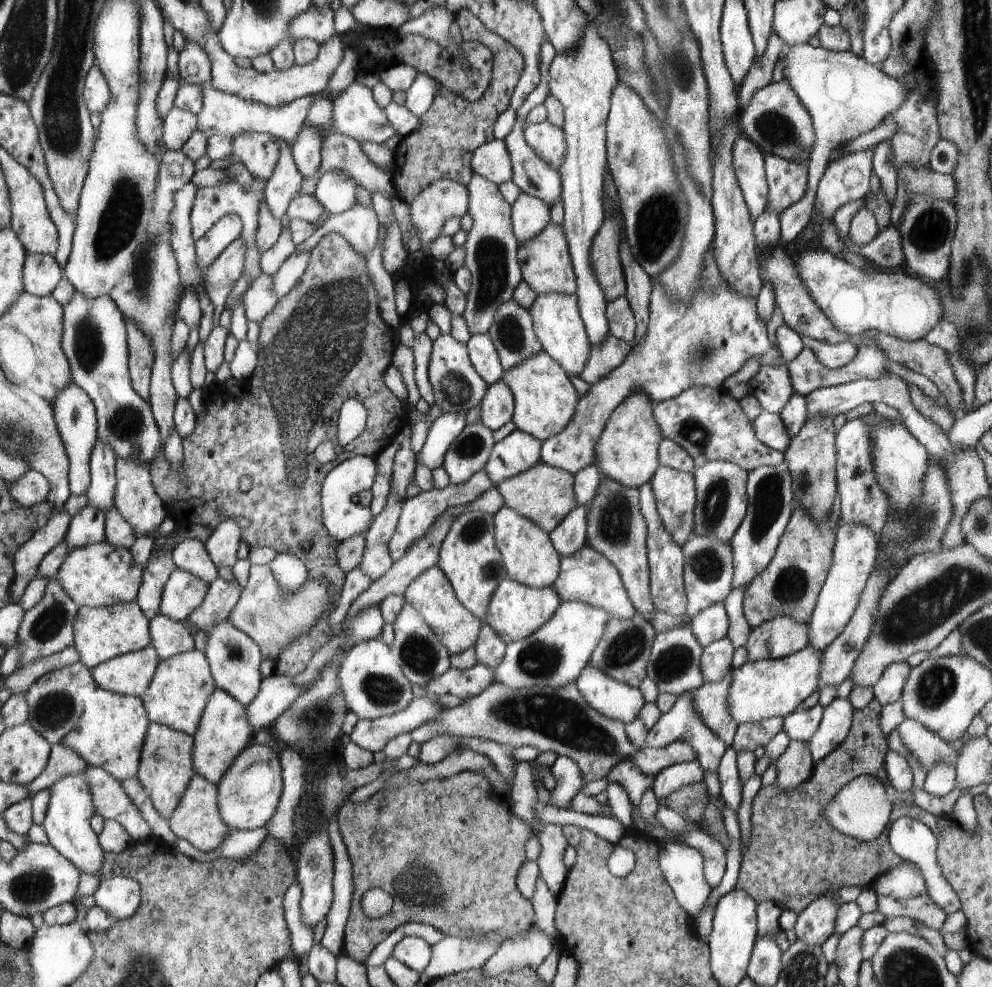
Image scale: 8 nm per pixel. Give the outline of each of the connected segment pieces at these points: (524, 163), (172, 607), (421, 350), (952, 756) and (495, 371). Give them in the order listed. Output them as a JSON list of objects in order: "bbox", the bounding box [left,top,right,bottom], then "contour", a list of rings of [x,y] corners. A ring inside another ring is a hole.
[{"bbox":[501,37,562,206],"contour":[[[545,37],[545,41],[541,43],[540,47],[540,82],[538,86],[532,90],[530,94],[525,98],[522,106],[515,110],[515,123],[510,129],[510,132],[505,136],[501,137],[504,144],[507,146],[508,154],[510,155],[510,160],[512,161],[512,178],[511,181],[520,187],[522,193],[526,193],[535,196],[537,199],[544,201],[548,206],[552,206],[554,203],[561,201],[562,185],[560,180],[560,175],[557,170],[554,170],[548,163],[545,163],[539,155],[532,150],[531,146],[524,138],[524,127],[525,121],[527,120],[527,114],[538,105],[543,105],[547,96],[549,95],[548,90],[548,71],[550,63],[554,60],[555,48],[550,44],[550,41]]]},{"bbox":[159,569,209,622],"contour":[[[174,569],[159,598],[159,614],[183,622],[199,608],[209,584],[182,569]]]},{"bbox":[411,332,435,407],"contour":[[[424,332],[414,337],[411,349],[415,360],[415,381],[422,399],[431,407],[435,404],[433,386],[428,378],[429,360],[433,342]]]},{"bbox":[888,719,959,789],"contour":[[[904,719],[890,734],[888,746],[902,755],[912,769],[912,789],[923,789],[926,775],[939,763],[954,767],[959,761],[959,752],[951,748],[919,722]]]},{"bbox":[467,333,504,386],"contour":[[[488,333],[471,336],[467,342],[467,351],[474,370],[488,386],[496,384],[502,378],[504,370]]]}]

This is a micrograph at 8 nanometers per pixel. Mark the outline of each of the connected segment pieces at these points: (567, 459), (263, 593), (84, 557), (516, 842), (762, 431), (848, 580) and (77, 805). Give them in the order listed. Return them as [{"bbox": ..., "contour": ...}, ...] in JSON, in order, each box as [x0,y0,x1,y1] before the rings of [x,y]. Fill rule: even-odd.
[{"bbox":[541,246,785,475],"contour":[[[712,246],[705,255],[700,284],[688,301],[676,303],[665,292],[665,289],[654,281],[649,304],[648,324],[641,341],[637,345],[631,345],[631,349],[620,366],[617,366],[608,376],[600,379],[597,383],[590,385],[587,393],[577,402],[573,417],[566,428],[542,443],[541,462],[567,470],[573,475],[592,465],[603,426],[616,407],[633,393],[633,388],[642,390],[650,399],[651,404],[655,405],[678,396],[694,385],[711,386],[715,389],[723,388],[724,380],[728,376],[736,374],[752,358],[760,362],[761,368],[782,367],[785,364],[780,349],[770,342],[766,326],[757,316],[755,307],[757,297],[751,299],[734,293],[721,277],[713,254]]]},{"bbox":[227,565,328,662],"contour":[[[252,565],[241,597],[233,606],[227,619],[232,626],[246,633],[256,642],[264,659],[269,658],[275,662],[282,649],[316,624],[324,612],[328,599],[327,585],[322,578],[308,577],[297,593],[283,595],[266,565]]]},{"bbox":[54,541,144,607],"contour":[[[104,541],[70,549],[54,578],[79,607],[105,607],[135,602],[143,572],[144,567],[132,558],[129,550]]]},{"bbox":[336,771,535,964],"contour":[[[462,771],[452,775],[450,778],[421,783],[406,783],[401,787],[393,787],[392,789],[382,788],[376,791],[366,802],[354,803],[352,801],[346,801],[340,807],[336,817],[340,836],[342,836],[342,842],[344,842],[346,852],[351,862],[353,886],[351,909],[343,938],[343,954],[363,964],[374,948],[378,946],[378,943],[381,943],[393,930],[396,930],[400,925],[405,925],[406,923],[432,925],[439,931],[442,931],[446,936],[456,937],[463,941],[494,931],[498,931],[506,940],[515,934],[520,934],[528,930],[534,922],[535,912],[533,911],[531,901],[526,900],[518,890],[517,874],[522,863],[526,860],[526,841],[534,836],[534,834],[531,828],[524,821],[521,821],[520,817],[512,811],[511,803],[508,800],[509,798],[499,795],[488,779],[480,773]],[[368,889],[380,889],[386,891],[392,897],[393,907],[386,916],[372,920],[362,912],[361,898]]]},{"bbox":[752,411,792,453],"contour":[[[762,411],[752,421],[752,428],[756,438],[759,438],[760,442],[766,446],[779,450],[781,453],[788,450],[792,439],[787,435],[780,415],[770,411]]]},{"bbox":[807,524,878,651],"contour":[[[858,524],[840,525],[833,546],[831,567],[819,592],[809,624],[807,646],[815,651],[828,648],[846,628],[857,611],[868,577],[873,571],[877,553],[878,536]]]},{"bbox":[43,770,105,876],"contour":[[[85,770],[57,780],[48,790],[51,797],[43,825],[50,839],[49,843],[81,874],[99,876],[105,852],[100,846],[99,835],[91,827],[91,818],[94,816],[95,808],[85,781]]]}]

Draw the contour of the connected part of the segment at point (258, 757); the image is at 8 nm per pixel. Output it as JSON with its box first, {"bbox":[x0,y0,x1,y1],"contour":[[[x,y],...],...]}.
{"bbox":[217,742,283,829],"contour":[[[250,742],[224,772],[218,789],[217,805],[222,820],[230,829],[259,829],[276,812],[283,791],[279,752],[272,747]]]}

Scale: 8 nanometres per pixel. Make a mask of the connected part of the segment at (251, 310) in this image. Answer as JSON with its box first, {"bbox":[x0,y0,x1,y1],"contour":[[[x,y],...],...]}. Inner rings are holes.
{"bbox":[243,273,278,324],"contour":[[[262,273],[259,279],[254,280],[251,287],[248,287],[248,290],[243,294],[247,320],[256,324],[262,322],[266,315],[272,312],[278,299],[273,291],[271,276]]]}

